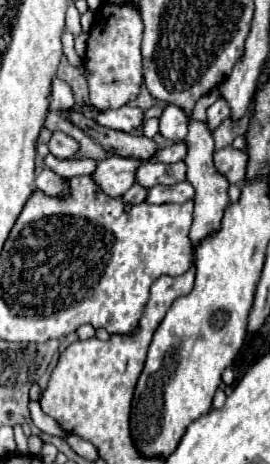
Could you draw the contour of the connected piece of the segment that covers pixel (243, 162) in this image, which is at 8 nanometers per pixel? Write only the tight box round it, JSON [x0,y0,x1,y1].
[215,147,249,183]

